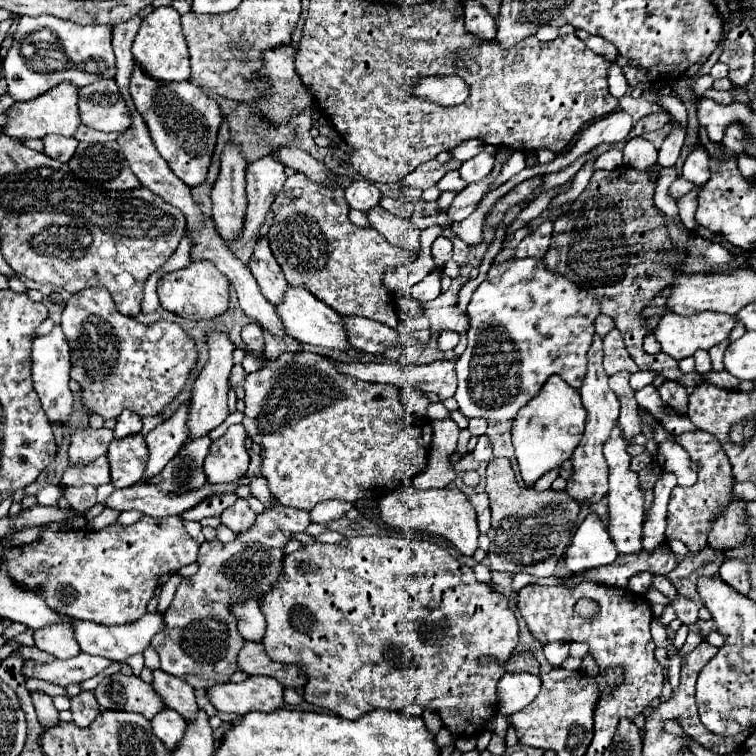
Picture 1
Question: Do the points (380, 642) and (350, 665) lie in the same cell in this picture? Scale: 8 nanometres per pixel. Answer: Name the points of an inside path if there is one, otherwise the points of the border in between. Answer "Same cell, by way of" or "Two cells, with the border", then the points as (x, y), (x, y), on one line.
Same cell, by way of (351, 643)

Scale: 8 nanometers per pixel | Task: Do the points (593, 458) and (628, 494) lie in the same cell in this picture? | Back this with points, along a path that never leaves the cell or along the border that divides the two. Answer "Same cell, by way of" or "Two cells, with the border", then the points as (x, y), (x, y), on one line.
Two cells, with the border (607, 495), (609, 490), (609, 466), (603, 449), (604, 444), (610, 438), (611, 431), (617, 425)

